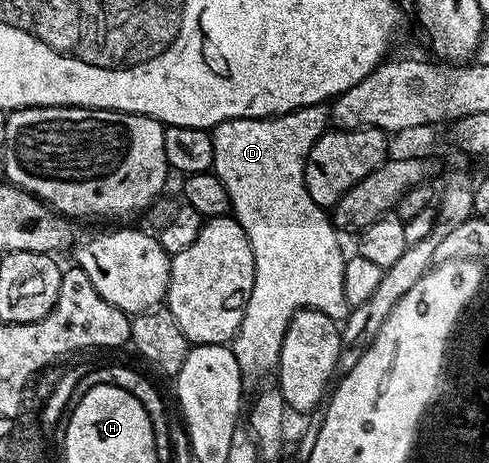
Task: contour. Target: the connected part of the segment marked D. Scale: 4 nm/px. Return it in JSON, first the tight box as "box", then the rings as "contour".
{"box":[213,105,349,379],"contour":[[[326,105],[306,106],[276,118],[234,118],[214,127],[213,148],[215,164],[213,172],[227,189],[233,217],[245,228],[249,244],[253,248],[255,279],[253,292],[243,309],[243,319],[229,345],[239,365],[239,371],[248,379],[274,375],[279,369],[279,356],[283,336],[289,320],[299,310],[320,310],[330,318],[346,319],[349,307],[345,300],[345,253],[339,243],[341,237],[334,221],[324,207],[318,206],[305,188],[305,164],[307,154],[315,141],[329,126],[329,110]]]}

